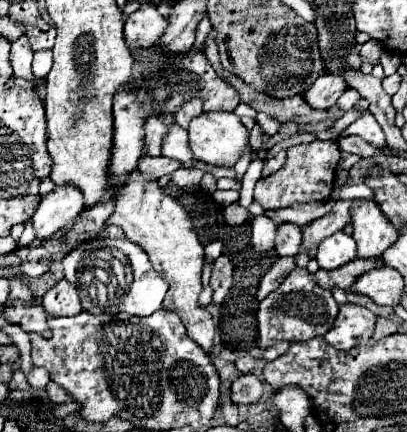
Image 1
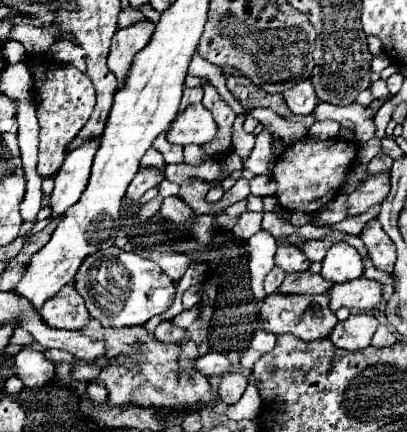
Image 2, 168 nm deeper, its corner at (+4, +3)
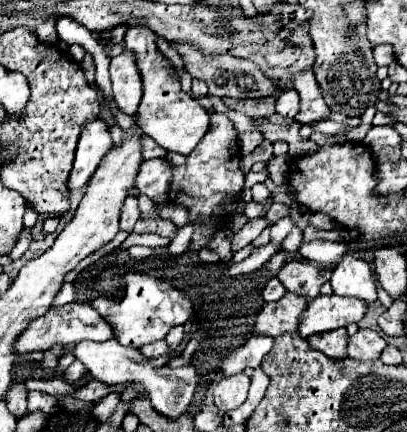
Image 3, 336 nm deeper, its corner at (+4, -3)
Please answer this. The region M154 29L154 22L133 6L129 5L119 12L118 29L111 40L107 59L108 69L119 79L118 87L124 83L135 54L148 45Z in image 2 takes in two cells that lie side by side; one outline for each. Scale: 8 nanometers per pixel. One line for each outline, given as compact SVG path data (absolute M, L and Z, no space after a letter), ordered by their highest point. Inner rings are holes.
M127 6L122 8L118 15L118 28L125 28L126 26L132 26L134 22L138 20L144 20L146 16L139 9L135 9L133 6Z
M144 18L144 20L134 22L132 26L118 28L114 33L107 66L119 79L118 87L121 87L122 83L124 83L125 74L129 70L129 63L132 63L135 54L148 45L154 29L154 22Z

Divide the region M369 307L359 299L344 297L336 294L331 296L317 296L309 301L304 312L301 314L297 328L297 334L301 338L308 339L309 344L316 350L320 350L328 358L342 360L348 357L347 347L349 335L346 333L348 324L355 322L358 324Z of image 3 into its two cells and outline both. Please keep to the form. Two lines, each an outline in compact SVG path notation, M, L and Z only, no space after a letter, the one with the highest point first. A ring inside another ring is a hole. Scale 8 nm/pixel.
M336 294L331 296L317 296L309 301L301 314L297 334L308 339L321 332L336 331L337 328L346 328L348 324L358 324L369 307L359 299L344 297Z
M337 328L336 331L321 332L320 335L309 336L309 344L328 358L342 360L348 357L349 335L346 331L346 328Z

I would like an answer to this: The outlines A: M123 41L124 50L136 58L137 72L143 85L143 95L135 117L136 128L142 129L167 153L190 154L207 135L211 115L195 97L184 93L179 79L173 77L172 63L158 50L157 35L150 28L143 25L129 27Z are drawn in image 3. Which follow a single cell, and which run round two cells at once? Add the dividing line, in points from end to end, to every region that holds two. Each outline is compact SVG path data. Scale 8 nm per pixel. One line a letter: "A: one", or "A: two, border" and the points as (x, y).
A: one

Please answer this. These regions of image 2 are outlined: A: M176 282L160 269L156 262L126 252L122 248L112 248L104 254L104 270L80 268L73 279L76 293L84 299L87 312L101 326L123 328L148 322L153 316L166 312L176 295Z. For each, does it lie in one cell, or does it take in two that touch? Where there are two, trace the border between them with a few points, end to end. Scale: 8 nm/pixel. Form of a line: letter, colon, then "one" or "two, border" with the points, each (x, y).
A: one

